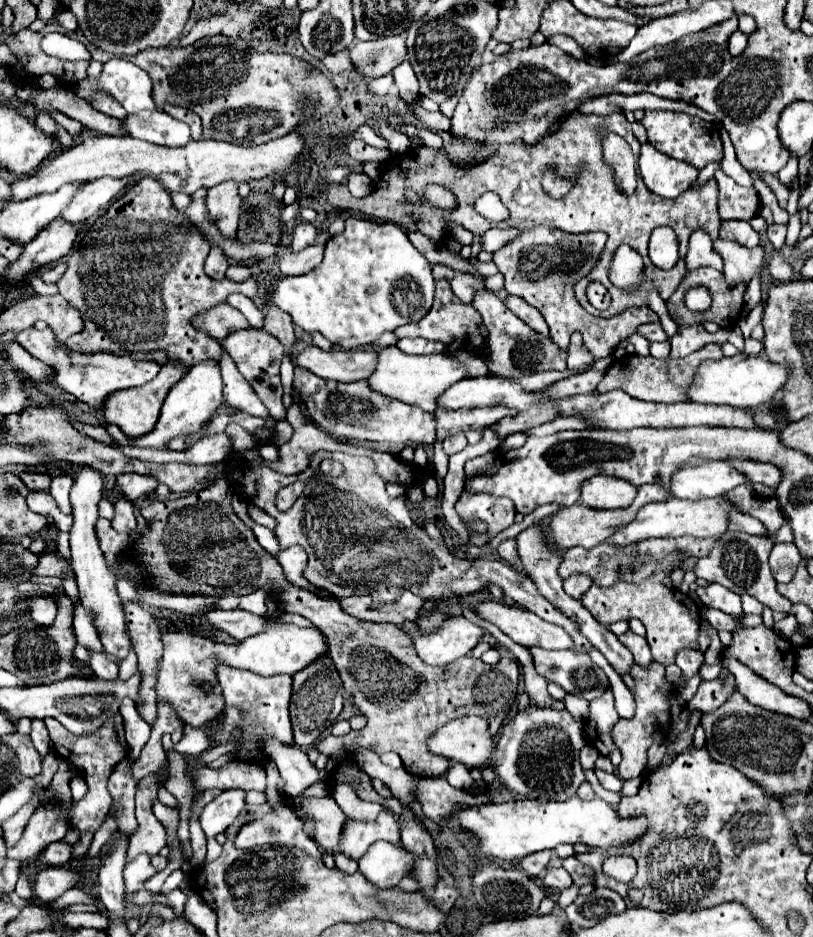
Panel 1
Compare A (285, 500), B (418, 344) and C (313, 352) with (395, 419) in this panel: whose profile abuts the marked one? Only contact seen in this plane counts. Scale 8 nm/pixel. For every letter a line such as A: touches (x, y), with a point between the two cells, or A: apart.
A: apart
B: apart
C: touches (327, 379)

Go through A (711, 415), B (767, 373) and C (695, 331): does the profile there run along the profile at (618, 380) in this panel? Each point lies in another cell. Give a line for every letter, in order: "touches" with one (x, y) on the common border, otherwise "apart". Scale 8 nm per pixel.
A: touches (637, 398)
B: touches (695, 370)
C: touches (695, 350)

